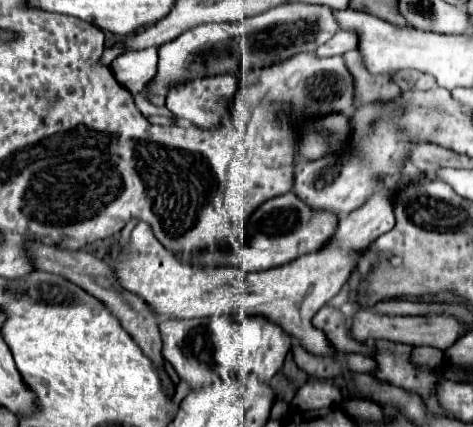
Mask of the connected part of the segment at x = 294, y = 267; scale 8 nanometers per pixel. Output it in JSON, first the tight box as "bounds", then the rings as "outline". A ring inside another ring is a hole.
{"bounds":[110,189,394,357],"outline":[[[390,189],[372,193],[362,207],[338,221],[332,239],[328,239],[322,249],[302,255],[282,267],[256,273],[246,273],[238,267],[198,267],[178,261],[152,235],[150,227],[138,221],[136,229],[132,229],[130,247],[124,247],[122,251],[110,249],[116,259],[114,273],[118,275],[122,287],[140,295],[156,313],[170,313],[178,319],[230,315],[236,311],[244,315],[266,315],[270,321],[284,327],[308,353],[336,357],[338,349],[332,347],[324,331],[312,327],[310,319],[322,303],[328,303],[328,299],[342,289],[364,251],[382,233],[394,227],[390,197]]]}

